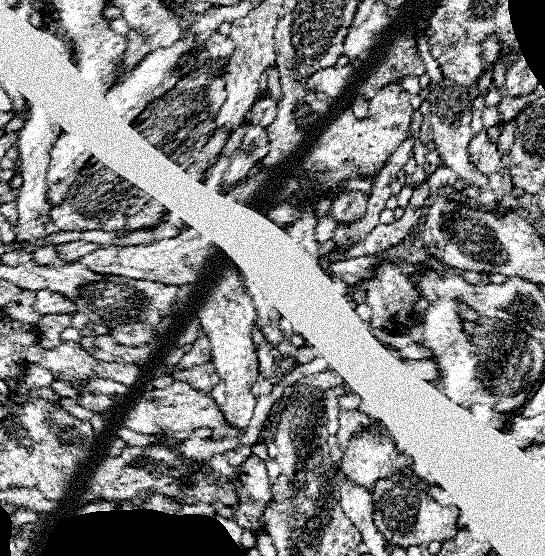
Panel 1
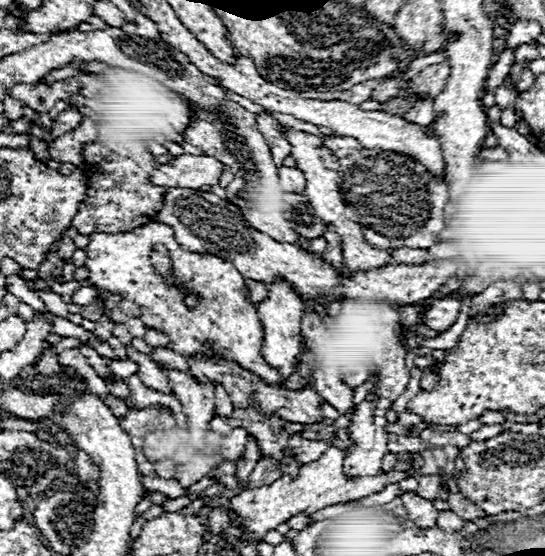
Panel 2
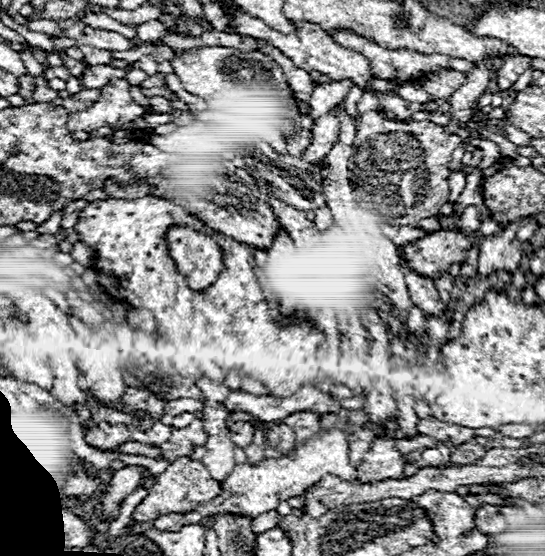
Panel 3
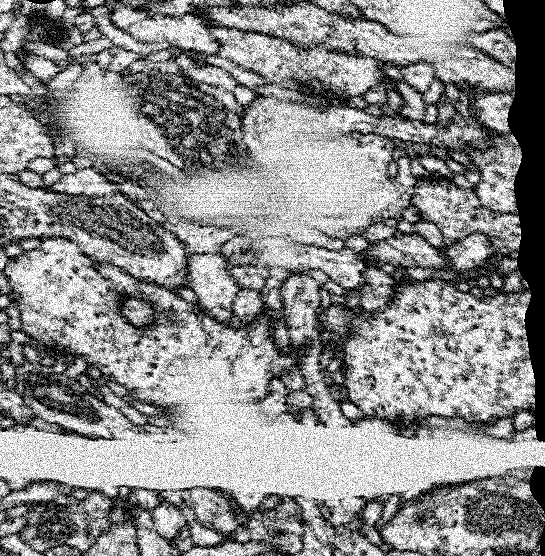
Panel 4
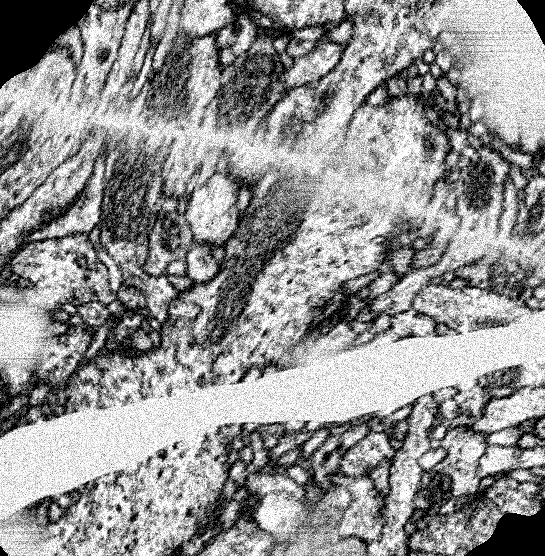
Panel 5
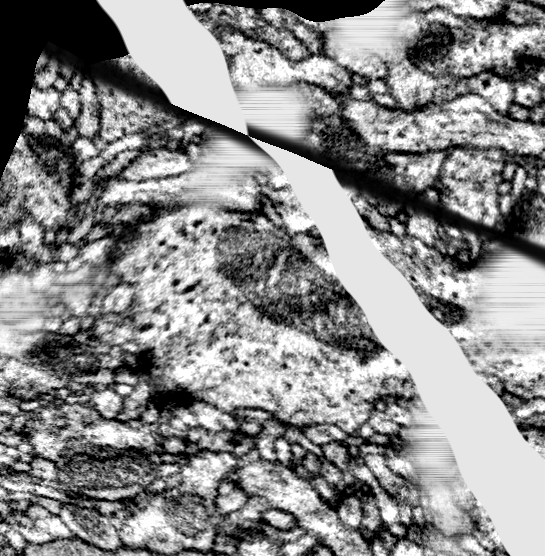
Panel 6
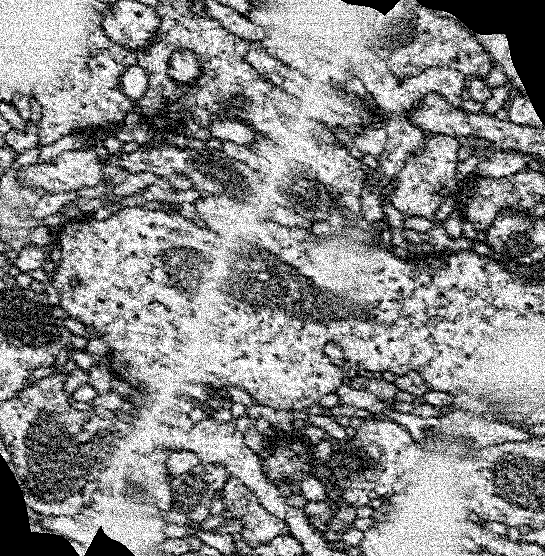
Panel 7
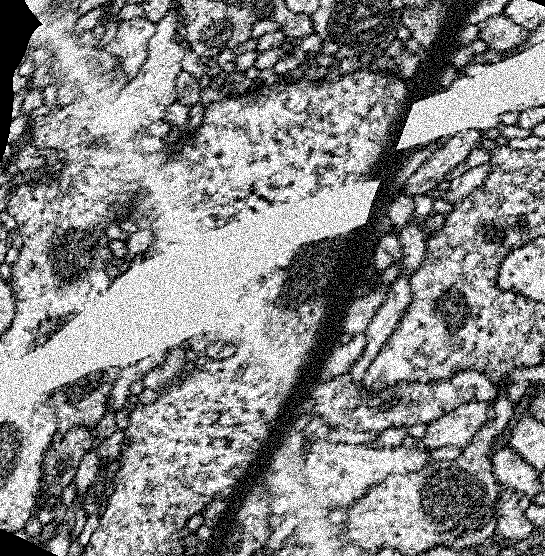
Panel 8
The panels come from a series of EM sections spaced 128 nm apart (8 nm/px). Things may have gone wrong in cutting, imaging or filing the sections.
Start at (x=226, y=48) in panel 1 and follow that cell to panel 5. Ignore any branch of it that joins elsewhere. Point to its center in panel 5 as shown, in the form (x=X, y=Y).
(x=64, y=270)

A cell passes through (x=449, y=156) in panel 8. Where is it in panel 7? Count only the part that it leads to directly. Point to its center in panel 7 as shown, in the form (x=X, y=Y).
(x=214, y=173)

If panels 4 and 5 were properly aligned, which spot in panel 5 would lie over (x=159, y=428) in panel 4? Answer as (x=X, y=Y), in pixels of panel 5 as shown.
(x=380, y=283)

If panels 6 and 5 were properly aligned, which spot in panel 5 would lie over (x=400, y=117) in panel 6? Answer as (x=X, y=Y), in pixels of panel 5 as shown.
(x=72, y=174)

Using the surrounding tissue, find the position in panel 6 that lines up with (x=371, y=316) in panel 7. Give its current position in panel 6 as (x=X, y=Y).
(x=442, y=313)

